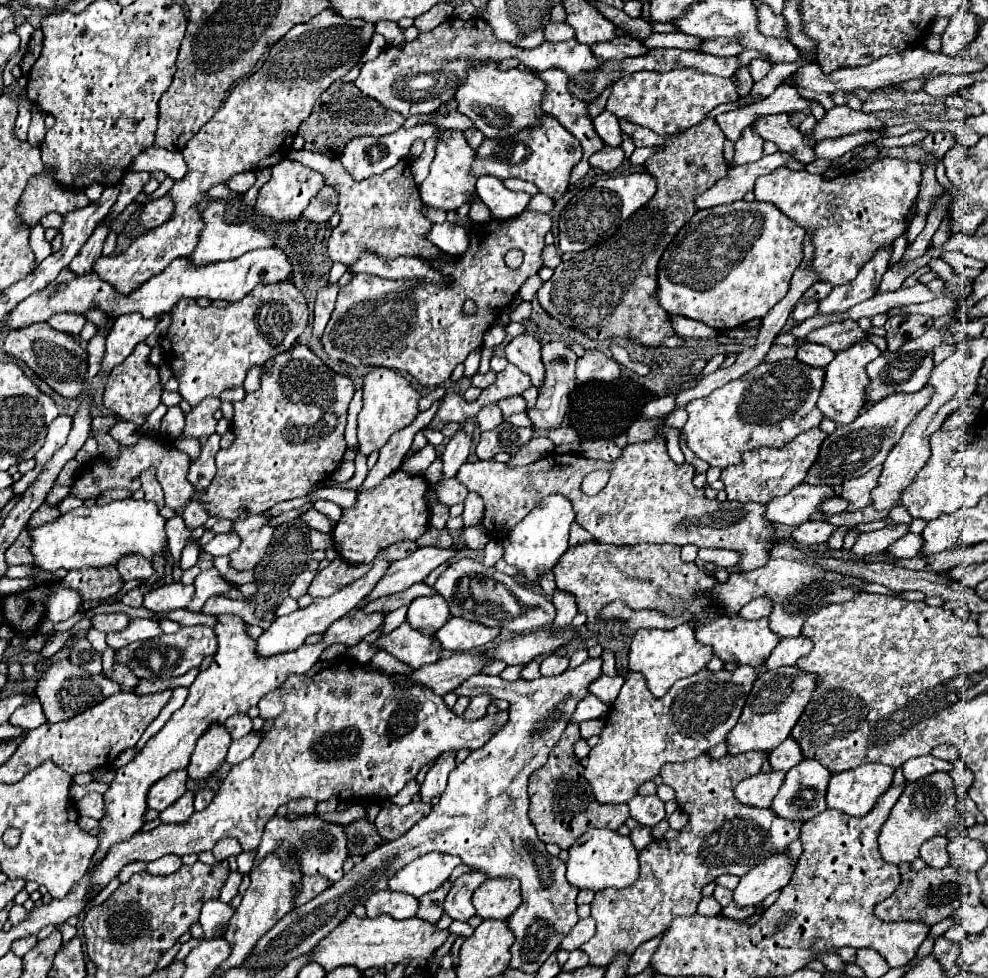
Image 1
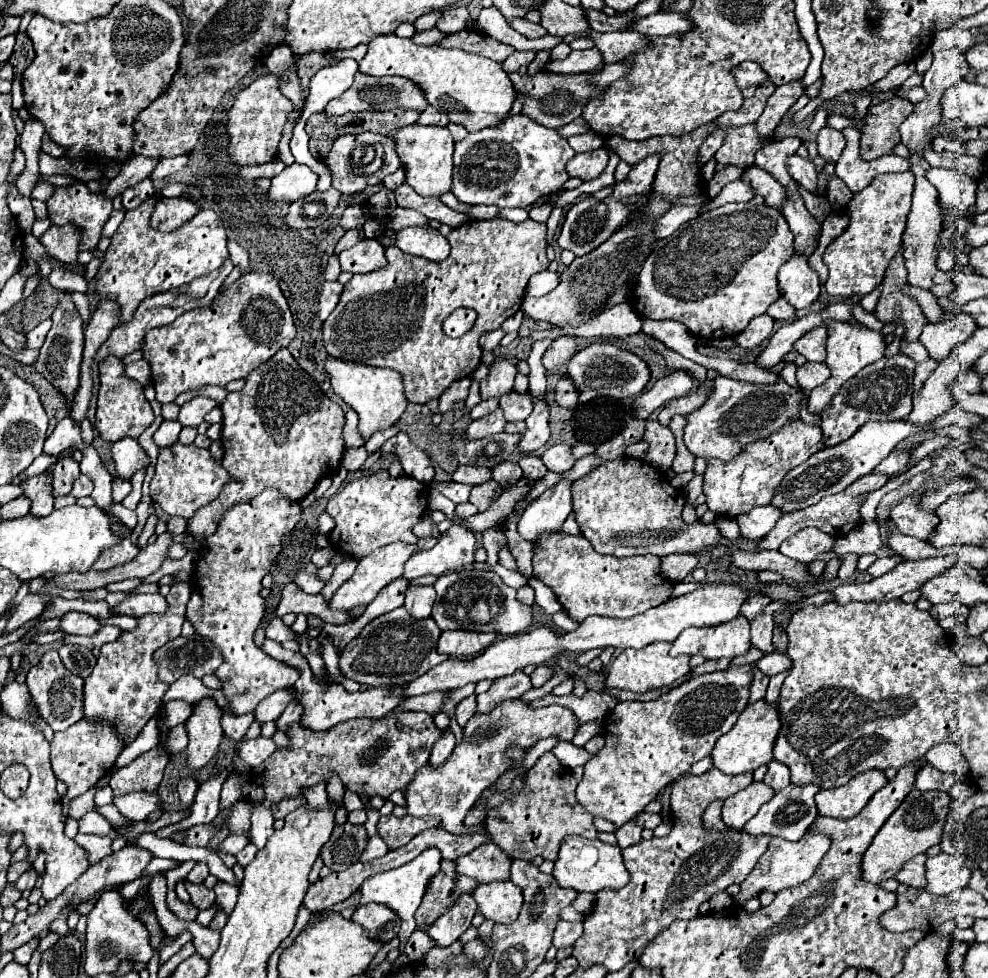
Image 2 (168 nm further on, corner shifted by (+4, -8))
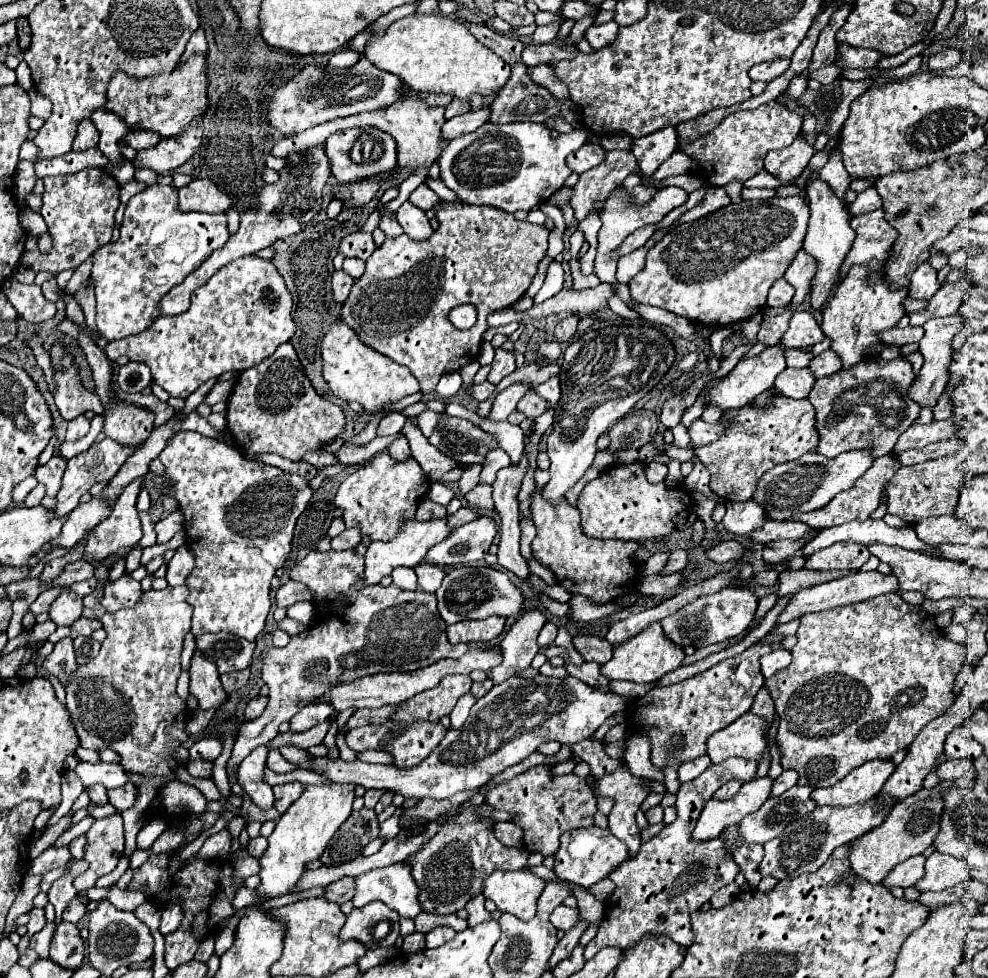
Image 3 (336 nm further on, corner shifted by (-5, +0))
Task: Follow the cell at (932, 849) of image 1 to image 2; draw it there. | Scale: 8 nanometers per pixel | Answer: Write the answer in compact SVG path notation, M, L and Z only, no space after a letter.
M916 855L912 857L910 861L906 861L902 865L902 869L894 875L894 879L898 883L904 883L904 885L910 885L910 887L924 887L926 885L926 877L924 877L924 861L926 861L926 855Z

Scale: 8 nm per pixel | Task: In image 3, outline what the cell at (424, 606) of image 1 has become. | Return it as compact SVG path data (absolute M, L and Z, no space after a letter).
M431 563L417 565L415 573L419 577L419 589L425 593L435 593L445 577L445 571L439 565L431 565Z

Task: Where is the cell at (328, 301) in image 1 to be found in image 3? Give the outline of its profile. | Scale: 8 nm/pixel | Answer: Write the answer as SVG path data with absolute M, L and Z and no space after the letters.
M335 271L333 273L333 281L331 281L331 285L333 285L333 299L337 303L343 303L347 299L353 283L355 283L355 279L349 277L345 271Z

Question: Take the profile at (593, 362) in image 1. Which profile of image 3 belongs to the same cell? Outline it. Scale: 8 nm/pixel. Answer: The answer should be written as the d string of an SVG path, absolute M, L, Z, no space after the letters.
M555 375L555 377L551 377L547 383L539 385L539 387L535 389L535 393L541 395L543 399L547 399L551 405L557 405L557 401L559 401L559 397L561 397L561 379L559 379L559 375Z

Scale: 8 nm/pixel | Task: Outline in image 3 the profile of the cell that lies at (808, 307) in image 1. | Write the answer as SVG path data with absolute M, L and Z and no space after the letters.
M779 279L779 283L775 283L771 287L771 291L769 291L767 305L773 307L773 309L783 309L783 307L787 307L791 303L793 293L795 293L795 289L785 279Z

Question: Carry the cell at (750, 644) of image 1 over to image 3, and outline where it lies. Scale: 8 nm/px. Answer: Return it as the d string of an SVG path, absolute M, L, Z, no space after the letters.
M735 587L735 589L723 589L719 593L713 595L705 595L699 597L691 603L687 603L683 609L679 609L675 615L665 617L661 621L665 635L681 647L705 647L705 645L713 645L713 643L721 643L727 639L737 637L739 633L743 633L749 623L753 621L757 609L757 597L753 595L753 591L745 589L745 587Z

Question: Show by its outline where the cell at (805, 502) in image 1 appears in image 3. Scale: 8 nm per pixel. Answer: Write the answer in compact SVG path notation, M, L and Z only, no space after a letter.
M753 499L745 503L727 503L723 525L733 535L751 535L765 523L767 523L767 513Z

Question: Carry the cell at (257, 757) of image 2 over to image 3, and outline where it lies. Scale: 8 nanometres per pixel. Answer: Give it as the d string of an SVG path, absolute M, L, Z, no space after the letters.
M321 723L319 727L313 727L313 729L303 731L303 733L293 733L293 731L279 733L275 739L271 739L271 743L267 747L269 749L279 749L283 745L293 745L297 749L309 749L311 745L323 743L323 737L325 737L327 729L329 729L327 723Z

